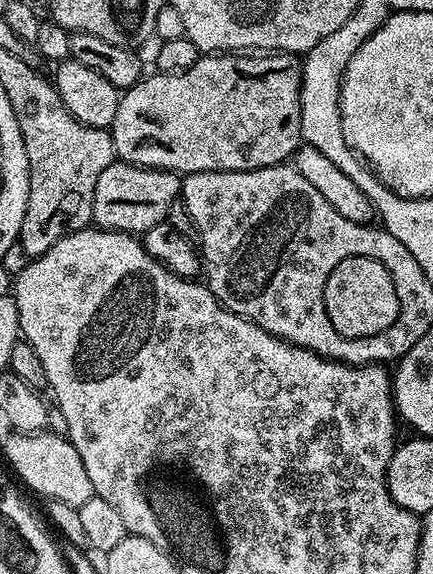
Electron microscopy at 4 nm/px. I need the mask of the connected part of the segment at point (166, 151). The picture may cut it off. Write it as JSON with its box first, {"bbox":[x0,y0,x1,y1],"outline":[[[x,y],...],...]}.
{"bbox":[110,52,303,172],"outline":[[[289,52],[270,54],[203,54],[193,66],[184,72],[164,72],[144,75],[143,79],[120,95],[117,106],[117,118],[113,118],[110,134],[118,159],[127,164],[136,164],[142,168],[160,168],[166,172],[248,172],[258,168],[268,168],[274,164],[290,161],[301,147],[301,82],[303,70],[298,55]]]}

